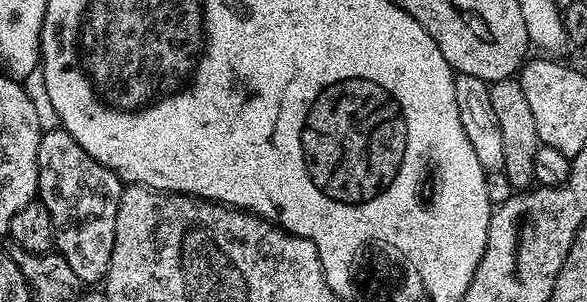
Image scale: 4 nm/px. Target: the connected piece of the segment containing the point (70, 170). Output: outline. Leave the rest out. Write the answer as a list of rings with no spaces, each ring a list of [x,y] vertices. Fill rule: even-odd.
[[[61,126],[47,127],[43,131],[40,138],[40,150],[38,151],[38,194],[37,199],[41,200],[44,206],[48,206],[48,214],[52,218],[52,226],[54,227],[54,246],[59,256],[62,256],[68,262],[68,266],[72,266],[76,278],[82,280],[83,285],[94,286],[97,282],[105,281],[106,272],[110,269],[112,262],[112,246],[116,238],[116,210],[120,206],[120,198],[122,197],[122,189],[124,187],[122,179],[118,177],[112,170],[108,170],[108,166],[100,166],[100,162],[96,162],[96,158],[92,158],[88,154],[88,150],[84,150],[84,146],[80,146],[80,142],[76,142],[76,138],[72,138],[72,134],[68,134],[65,128]]]

